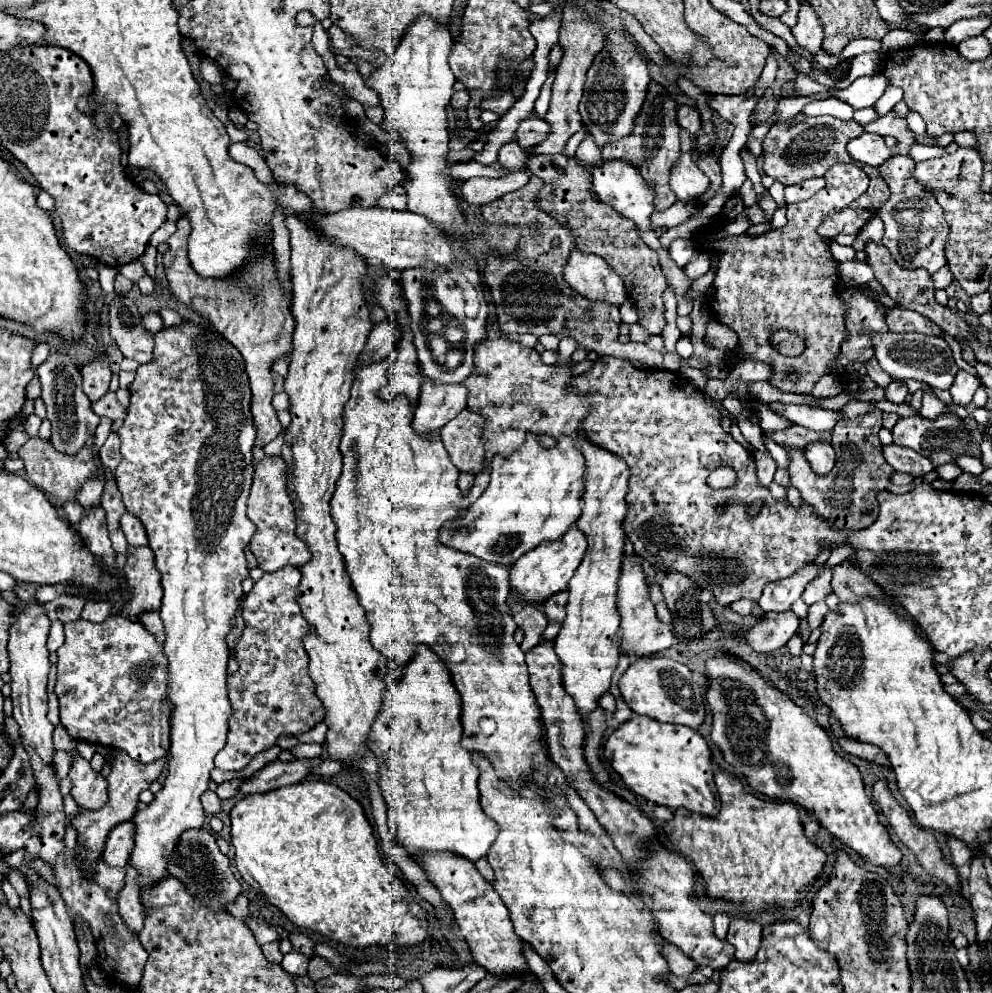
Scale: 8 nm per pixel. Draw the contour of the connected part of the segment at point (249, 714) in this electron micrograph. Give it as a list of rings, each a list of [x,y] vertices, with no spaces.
[[[284,566],[284,570],[264,574],[260,580],[256,580],[254,588],[244,596],[242,618],[246,628],[236,642],[238,672],[228,678],[228,700],[232,706],[232,718],[228,720],[230,732],[226,746],[214,758],[216,768],[242,770],[258,752],[272,748],[278,736],[308,732],[324,720],[324,706],[316,696],[316,684],[308,674],[308,654],[302,644],[302,636],[308,632],[308,628],[296,602],[296,584],[300,584],[298,568]]]

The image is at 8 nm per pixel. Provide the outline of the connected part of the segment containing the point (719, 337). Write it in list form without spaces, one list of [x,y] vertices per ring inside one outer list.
[[[708,322],[708,330],[706,330],[706,342],[716,348],[716,350],[722,350],[722,352],[728,352],[728,350],[736,350],[740,340],[738,340],[738,334],[728,328],[726,324],[718,324],[718,322]]]

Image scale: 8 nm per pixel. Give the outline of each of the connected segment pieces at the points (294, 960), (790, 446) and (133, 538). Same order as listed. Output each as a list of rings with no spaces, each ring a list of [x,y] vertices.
[[[290,952],[284,956],[280,966],[292,976],[304,976],[308,972],[308,962],[310,962],[310,956],[300,954],[300,952]]]
[[[790,426],[786,430],[780,430],[780,432],[772,432],[768,434],[776,444],[780,444],[786,452],[788,450],[794,450],[794,448],[800,448],[804,450],[804,446],[808,442],[816,442],[816,440],[828,440],[830,442],[830,432],[814,432],[814,430],[808,430],[804,426]]]
[[[128,512],[124,514],[124,518],[122,518],[122,530],[126,534],[128,544],[132,544],[132,546],[146,546],[148,544],[144,524],[134,514],[128,514]]]

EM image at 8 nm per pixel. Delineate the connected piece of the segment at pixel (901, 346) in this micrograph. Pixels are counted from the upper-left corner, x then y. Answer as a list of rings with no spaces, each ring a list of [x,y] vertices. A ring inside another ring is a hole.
[[[874,332],[870,336],[874,356],[880,362],[880,366],[894,378],[894,380],[908,380],[914,378],[918,382],[924,382],[932,388],[950,390],[954,384],[954,376],[958,372],[958,366],[952,358],[952,350],[944,342],[944,338],[938,336],[926,336],[926,334],[896,334],[896,332]]]

